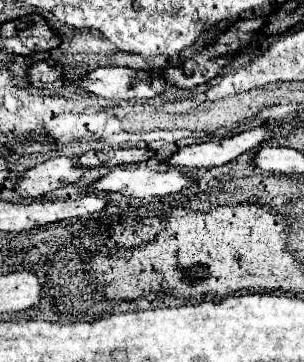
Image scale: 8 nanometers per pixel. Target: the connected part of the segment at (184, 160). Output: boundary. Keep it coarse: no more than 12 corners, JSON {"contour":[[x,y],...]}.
{"contour":[[270,129],[186,145],[164,163],[212,169],[260,147]]}

